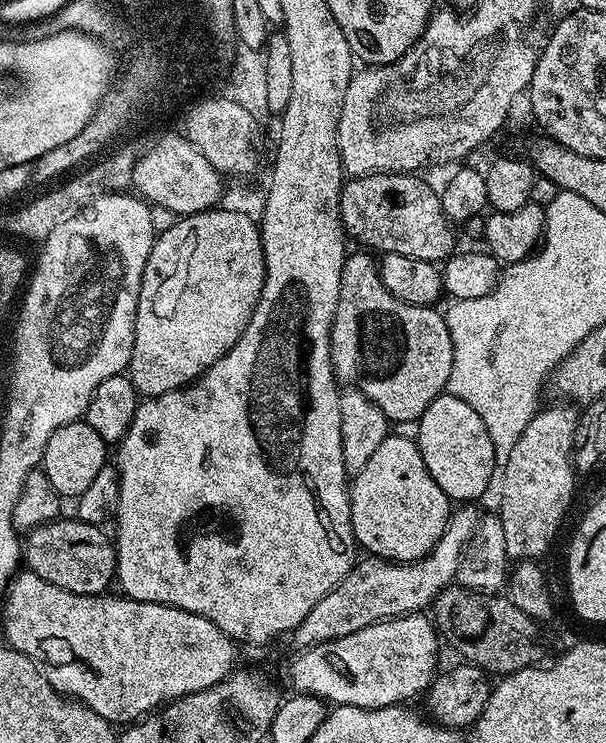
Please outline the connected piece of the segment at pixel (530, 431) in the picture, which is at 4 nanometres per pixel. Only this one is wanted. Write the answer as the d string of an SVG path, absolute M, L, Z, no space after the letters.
M559 403L553 408L541 407L530 418L526 430L522 430L522 438L514 441L510 458L502 462L498 515L506 534L506 554L512 562L539 561L540 555L551 546L572 504L572 491L578 479L574 467L578 412L567 403Z

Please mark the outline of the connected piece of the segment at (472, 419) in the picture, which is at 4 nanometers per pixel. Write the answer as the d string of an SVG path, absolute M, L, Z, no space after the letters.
M447 394L434 398L430 406L422 413L418 421L416 444L422 454L422 462L426 462L426 470L430 470L430 478L442 486L449 501L476 502L488 488L498 472L498 461L494 442L490 442L488 427L462 402L462 398L454 398Z

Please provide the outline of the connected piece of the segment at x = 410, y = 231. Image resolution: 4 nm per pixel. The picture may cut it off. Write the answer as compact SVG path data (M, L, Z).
M407 172L351 177L340 192L340 217L345 233L360 243L357 245L376 254L393 252L433 262L447 260L458 248L454 228L442 210L439 191L420 178Z

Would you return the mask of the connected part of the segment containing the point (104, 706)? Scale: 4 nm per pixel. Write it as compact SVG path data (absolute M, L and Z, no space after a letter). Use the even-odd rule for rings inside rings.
M24 570L17 575L16 579L8 586L8 591L3 597L4 600L4 636L7 647L24 652L31 660L35 660L40 665L48 681L63 695L85 704L94 714L106 718L113 726L128 726L133 722L149 715L153 710L174 701L180 700L192 692L201 692L210 686L214 686L231 676L236 664L237 641L226 635L214 622L202 618L193 612L187 612L181 608L172 608L169 604L155 604L154 602L138 602L130 600L123 594L101 594L98 596L83 596L82 594L70 594L70 590L62 590L42 578L38 574Z

